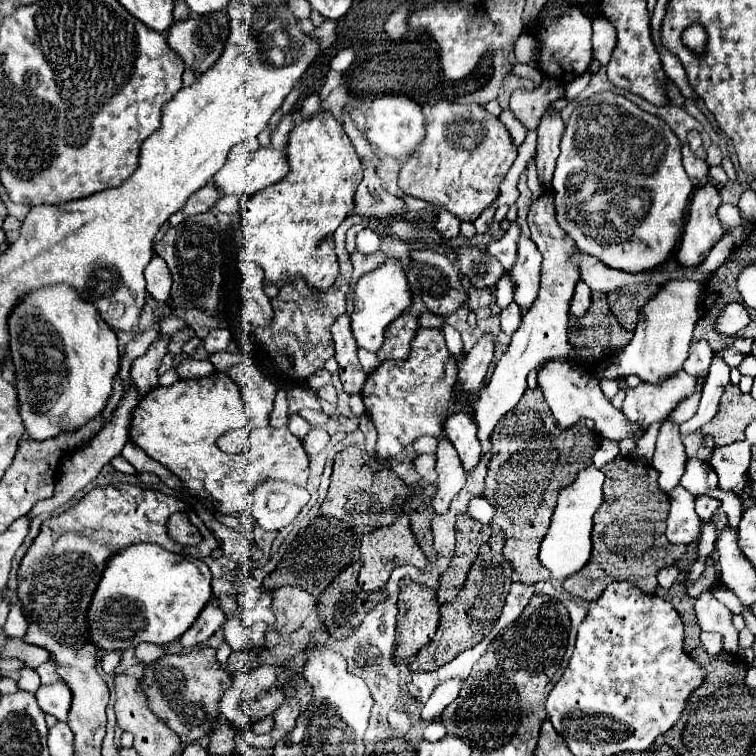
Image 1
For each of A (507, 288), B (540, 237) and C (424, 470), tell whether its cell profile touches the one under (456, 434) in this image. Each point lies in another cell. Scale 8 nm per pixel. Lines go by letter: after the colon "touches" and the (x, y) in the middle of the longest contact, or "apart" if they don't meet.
A: apart
B: touches (475, 424)
C: apart

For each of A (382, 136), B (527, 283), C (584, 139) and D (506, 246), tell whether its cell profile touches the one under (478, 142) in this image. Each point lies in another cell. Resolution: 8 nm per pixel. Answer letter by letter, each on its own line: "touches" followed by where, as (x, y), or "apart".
A: touches (416, 146)
B: apart
C: apart
D: apart

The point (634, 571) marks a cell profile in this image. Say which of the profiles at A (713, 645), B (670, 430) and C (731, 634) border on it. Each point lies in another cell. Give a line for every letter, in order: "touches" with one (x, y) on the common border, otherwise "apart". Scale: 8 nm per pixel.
A: apart
B: touches (658, 478)
C: touches (702, 593)

